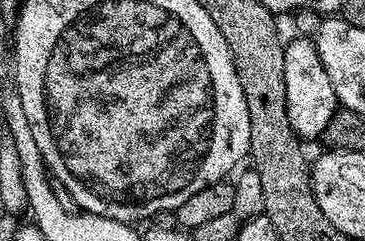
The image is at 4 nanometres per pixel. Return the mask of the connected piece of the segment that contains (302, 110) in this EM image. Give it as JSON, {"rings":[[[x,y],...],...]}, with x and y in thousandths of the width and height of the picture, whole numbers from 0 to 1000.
{"rings":[[[805,154],[778,187],[778,394],[789,411],[789,510],[822,577],[838,568],[879,573],[899,527],[899,494],[929,452],[921,373],[910,365],[910,328],[877,261],[877,212],[858,166],[841,154]]]}

